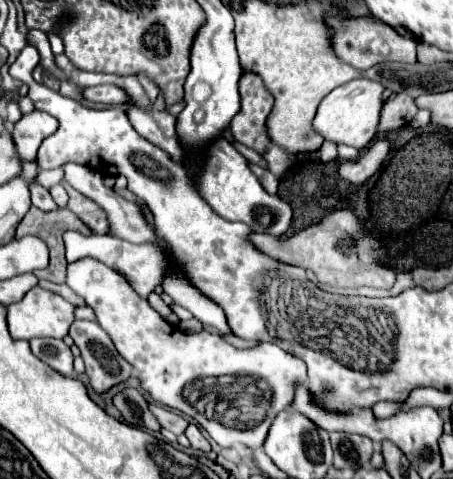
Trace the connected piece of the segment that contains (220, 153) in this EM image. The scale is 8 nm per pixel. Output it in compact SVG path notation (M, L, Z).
M218 139L212 143L212 149L208 151L206 163L196 179L196 185L204 199L210 203L210 207L228 221L246 223L252 227L252 231L268 235L282 235L290 227L292 207L278 195L268 195L264 191L258 177L250 171L248 161L226 139Z

